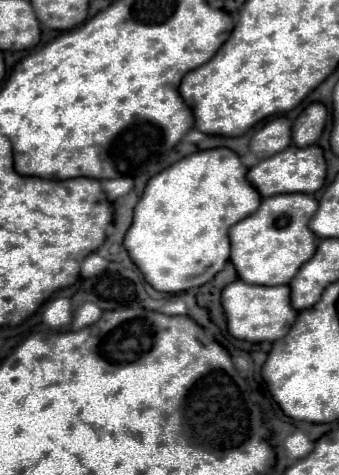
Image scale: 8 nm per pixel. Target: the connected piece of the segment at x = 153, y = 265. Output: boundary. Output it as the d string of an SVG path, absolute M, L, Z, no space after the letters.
M212 148L178 160L146 184L124 246L152 288L184 292L210 282L224 268L230 256L228 230L262 202L246 174L248 168L234 150Z

